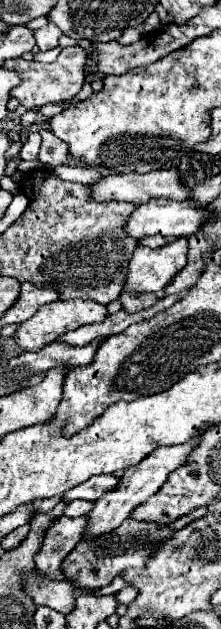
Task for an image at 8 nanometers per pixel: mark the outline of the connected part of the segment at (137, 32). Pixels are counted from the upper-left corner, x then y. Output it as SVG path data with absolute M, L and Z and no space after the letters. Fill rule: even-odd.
M142 25L138 29L126 29L120 37L118 37L118 43L120 45L130 45L134 41L138 41L142 37Z

